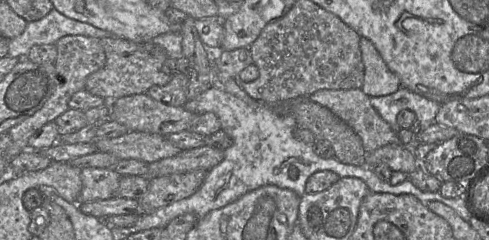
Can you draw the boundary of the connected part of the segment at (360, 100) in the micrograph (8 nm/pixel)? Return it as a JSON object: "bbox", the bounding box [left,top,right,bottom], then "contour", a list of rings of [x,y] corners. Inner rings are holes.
{"bbox":[308,89,401,153],"contour":[[[322,89],[308,96],[309,99],[329,109],[334,115],[349,125],[361,138],[366,153],[389,144],[401,144],[400,139],[390,125],[371,105],[370,97],[361,89],[330,90]]]}

